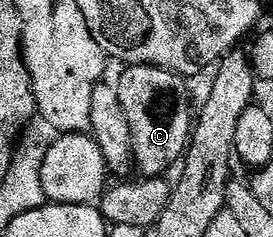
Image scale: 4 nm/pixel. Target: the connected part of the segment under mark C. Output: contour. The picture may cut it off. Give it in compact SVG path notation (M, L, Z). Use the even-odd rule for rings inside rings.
M135 64L126 67L124 71L115 87L123 114L131 126L136 171L145 178L164 177L165 171L184 157L195 124L195 108L189 105L186 77L150 64Z

